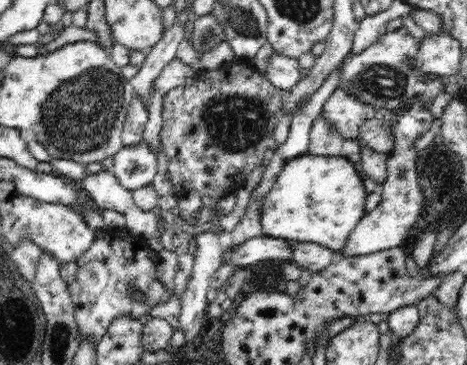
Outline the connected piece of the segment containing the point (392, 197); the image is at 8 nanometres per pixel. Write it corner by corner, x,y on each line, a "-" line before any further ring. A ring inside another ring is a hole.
416,93
409,101
407,107
401,111
395,109
377,109
375,117
386,121
390,127
393,138
392,148
386,153
386,176
381,182
382,193
379,204
370,212
367,212
360,222
354,227
346,240
344,254
346,257
358,257
362,255
380,252
404,246
410,228
420,218
424,208
424,193
418,182
418,149
416,140
430,130
435,117
430,107
422,103
422,94

